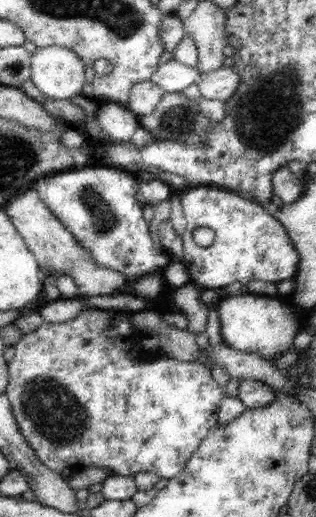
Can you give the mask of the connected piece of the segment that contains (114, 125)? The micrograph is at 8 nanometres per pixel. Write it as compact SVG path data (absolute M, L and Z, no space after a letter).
M97 100L98 126L102 128L112 139L119 141L130 141L135 131L140 127L138 117L126 106L108 102L107 100Z

